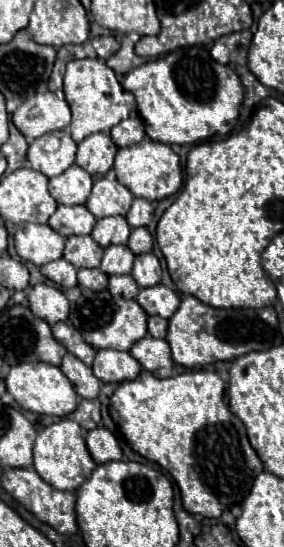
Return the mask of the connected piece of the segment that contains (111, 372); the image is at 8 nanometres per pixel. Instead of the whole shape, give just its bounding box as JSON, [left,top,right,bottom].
[93,350,141,382]

